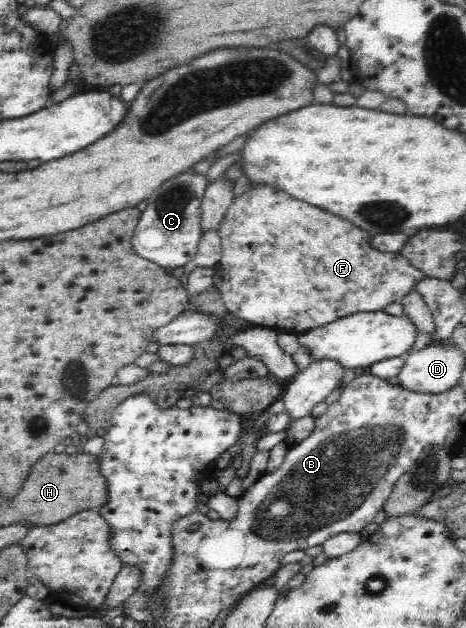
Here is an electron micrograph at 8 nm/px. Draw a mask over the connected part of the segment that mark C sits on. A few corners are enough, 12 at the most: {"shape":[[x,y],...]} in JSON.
{"shape":[[206,175],[161,184],[131,246],[164,270],[186,268],[203,234]]}

